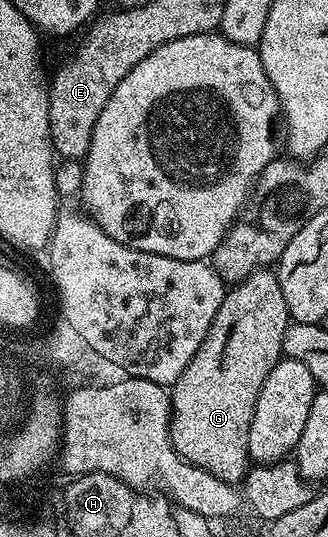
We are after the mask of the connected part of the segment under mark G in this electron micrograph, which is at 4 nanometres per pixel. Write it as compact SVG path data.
M272 269L256 270L251 276L247 276L241 282L230 285L226 289L223 304L219 304L219 312L215 312L215 320L211 320L211 328L207 332L203 344L199 344L199 352L195 352L195 356L191 356L191 364L187 364L187 368L183 368L179 380L171 387L169 435L175 452L184 462L195 464L199 468L203 468L203 472L209 472L211 476L230 484L240 483L249 473L251 469L249 437L251 436L251 420L255 416L255 404L259 400L259 388L263 388L263 380L267 380L267 376L271 376L271 368L275 368L275 364L280 362L283 357L283 336L290 324L287 300L283 300L283 288L279 288L279 280Z

